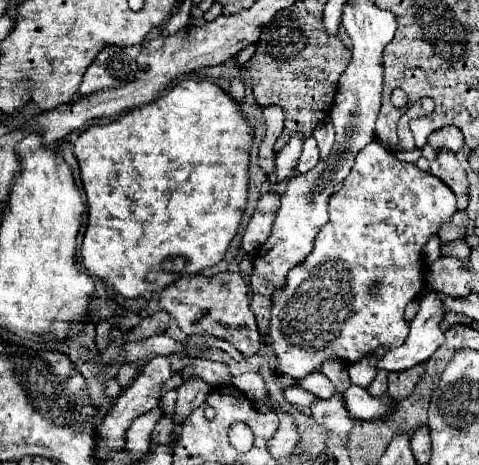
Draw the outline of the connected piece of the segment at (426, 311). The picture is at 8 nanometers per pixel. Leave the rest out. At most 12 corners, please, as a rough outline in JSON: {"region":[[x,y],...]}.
{"region":[[435,290],[419,300],[403,346],[379,368],[399,372],[423,364],[443,344],[445,302]]}

